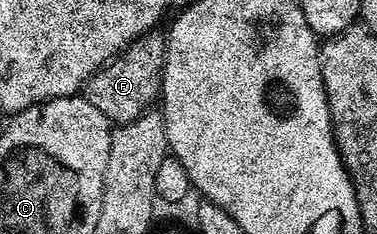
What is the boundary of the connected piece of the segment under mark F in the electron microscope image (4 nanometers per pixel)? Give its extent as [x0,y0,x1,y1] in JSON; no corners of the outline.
[85,31,167,126]

